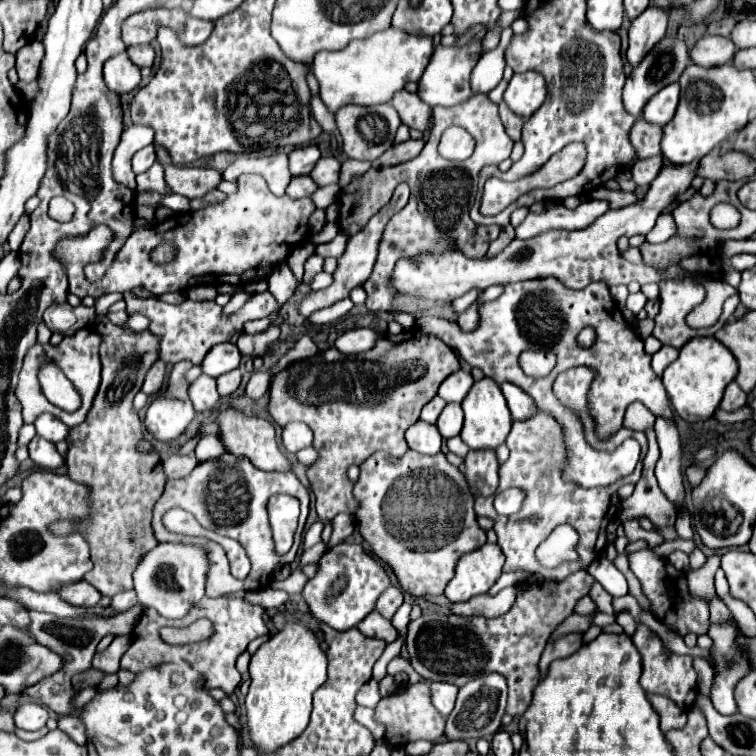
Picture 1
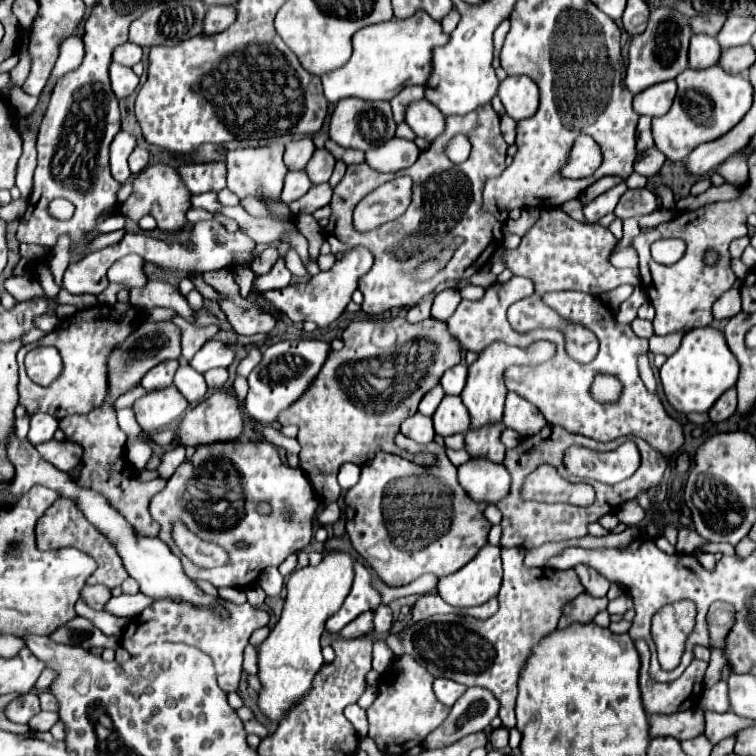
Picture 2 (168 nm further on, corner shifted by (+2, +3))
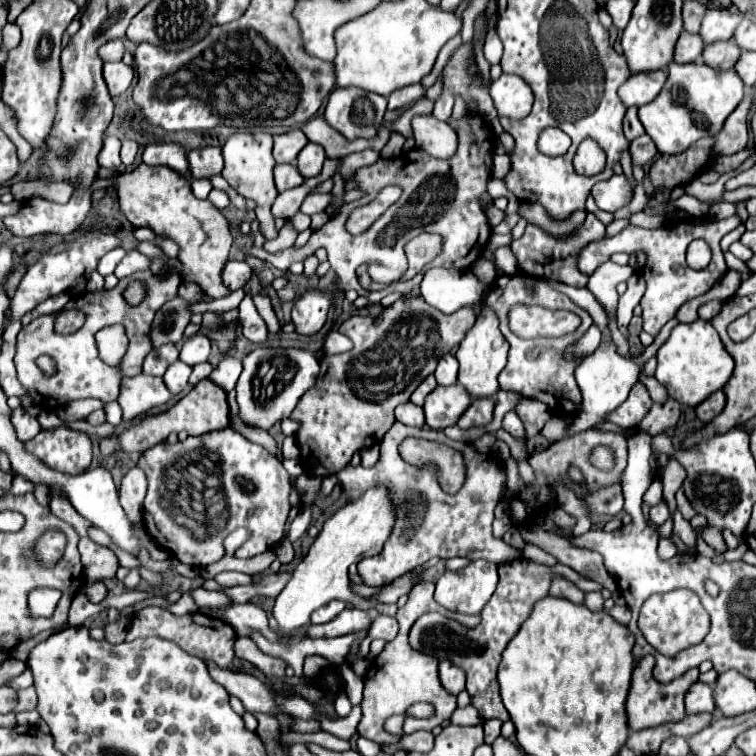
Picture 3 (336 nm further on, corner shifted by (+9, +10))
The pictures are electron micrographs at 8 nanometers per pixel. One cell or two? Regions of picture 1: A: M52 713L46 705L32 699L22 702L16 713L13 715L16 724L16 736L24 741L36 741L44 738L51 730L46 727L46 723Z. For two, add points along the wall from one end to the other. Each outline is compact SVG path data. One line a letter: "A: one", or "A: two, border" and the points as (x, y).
A: two, border (45, 727), (35, 730), (17, 729)

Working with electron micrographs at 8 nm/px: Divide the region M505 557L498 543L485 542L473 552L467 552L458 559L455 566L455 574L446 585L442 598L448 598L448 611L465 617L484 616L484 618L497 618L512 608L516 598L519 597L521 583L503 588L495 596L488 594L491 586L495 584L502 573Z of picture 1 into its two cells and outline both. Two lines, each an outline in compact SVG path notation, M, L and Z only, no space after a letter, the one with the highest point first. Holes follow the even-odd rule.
M485 542L477 550L463 554L457 561L455 574L449 584L446 585L442 598L448 598L447 602L451 604L465 602L476 595L487 593L491 589L490 587L495 584L494 582L498 580L504 564L505 557L498 543Z
M516 583L514 586L503 588L495 596L488 593L479 594L465 602L448 604L448 611L465 617L497 618L506 614L515 604L521 585L521 583Z

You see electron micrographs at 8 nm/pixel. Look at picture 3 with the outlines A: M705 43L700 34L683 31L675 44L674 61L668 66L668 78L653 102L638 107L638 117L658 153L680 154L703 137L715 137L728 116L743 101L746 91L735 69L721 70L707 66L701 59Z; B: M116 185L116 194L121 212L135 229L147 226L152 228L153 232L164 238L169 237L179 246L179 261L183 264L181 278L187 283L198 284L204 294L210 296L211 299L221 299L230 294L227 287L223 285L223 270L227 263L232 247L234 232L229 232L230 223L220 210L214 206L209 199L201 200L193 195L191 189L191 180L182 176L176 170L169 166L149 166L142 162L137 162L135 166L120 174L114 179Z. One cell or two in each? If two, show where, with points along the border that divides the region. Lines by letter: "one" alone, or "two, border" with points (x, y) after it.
A: two, border (700, 58), (686, 63), (674, 61)
B: one

